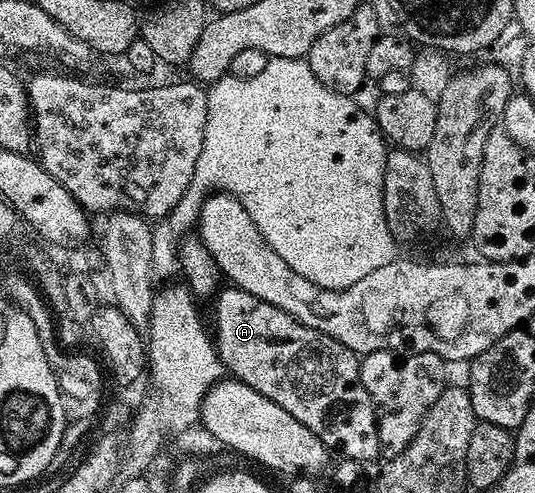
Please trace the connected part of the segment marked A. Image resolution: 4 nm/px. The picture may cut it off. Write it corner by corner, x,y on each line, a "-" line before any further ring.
223,287
214,294
213,302
214,301
215,329
213,325
213,340
215,342
215,349
219,353
219,358
221,359
224,370
226,370
234,380
253,387
253,391
265,395
265,399
273,399
273,403
277,403
277,407
285,407
285,411
289,411
289,415
293,415
293,419
297,419
297,423
309,427
309,431
313,431
313,435
317,435
317,439
321,439
328,450
335,452
336,449
337,452
343,453
339,455
342,455
344,458
360,463
368,463
367,461
373,460
375,456
380,456
379,424
377,422
375,405
371,402
369,391
365,391
365,387
359,381
360,358
352,349
345,347
337,339
333,339
313,327
305,327
305,323
301,323
297,319
293,319
293,315
281,311
281,307
273,307
273,303
265,303
265,299
257,299
257,295
249,295
249,291
241,291
234,287

